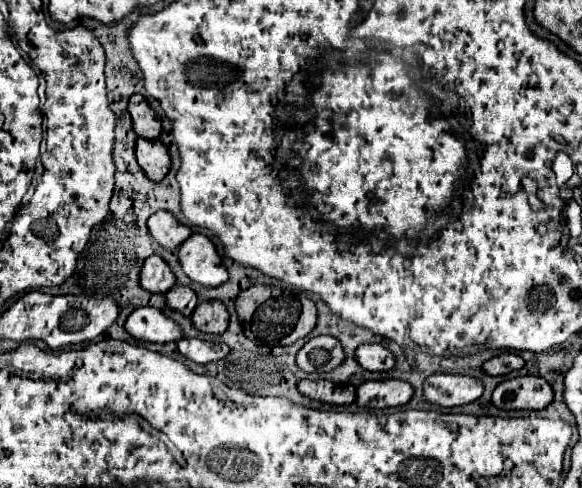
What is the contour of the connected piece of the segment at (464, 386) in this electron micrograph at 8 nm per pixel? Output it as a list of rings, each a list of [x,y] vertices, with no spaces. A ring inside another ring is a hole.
[[[432,374],[424,382],[424,396],[432,404],[444,408],[462,406],[478,400],[484,392],[484,384],[478,378],[462,374]]]

